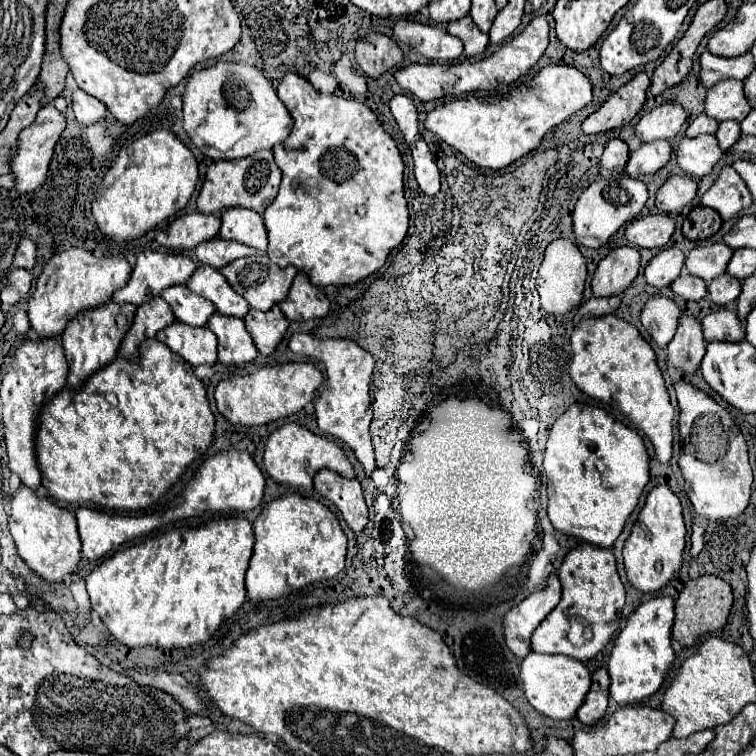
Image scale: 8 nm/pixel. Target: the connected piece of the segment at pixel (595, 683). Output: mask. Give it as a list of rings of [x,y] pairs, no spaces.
[[[604,667],[596,669],[592,673],[592,687],[588,691],[588,697],[584,699],[582,707],[578,709],[578,719],[584,723],[584,725],[592,725],[596,723],[606,707],[608,707],[608,687],[610,687],[610,677],[608,677],[608,671]]]

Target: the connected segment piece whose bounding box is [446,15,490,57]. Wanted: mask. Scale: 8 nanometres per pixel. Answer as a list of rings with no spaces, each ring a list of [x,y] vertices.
[[[470,15],[462,17],[460,21],[450,21],[446,29],[448,29],[448,33],[452,33],[452,35],[456,35],[456,37],[462,39],[462,43],[464,43],[464,55],[466,57],[480,55],[486,49],[488,41],[490,41],[488,33],[482,33],[474,25],[474,21],[472,21]]]

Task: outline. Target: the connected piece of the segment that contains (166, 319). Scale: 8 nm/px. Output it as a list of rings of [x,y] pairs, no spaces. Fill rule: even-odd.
[[[152,297],[152,301],[146,301],[144,305],[138,307],[134,323],[130,327],[130,331],[124,335],[122,345],[120,345],[120,355],[122,357],[138,357],[138,345],[146,339],[146,337],[156,337],[156,333],[168,325],[172,325],[174,313],[170,309],[170,305],[162,299],[162,297]]]

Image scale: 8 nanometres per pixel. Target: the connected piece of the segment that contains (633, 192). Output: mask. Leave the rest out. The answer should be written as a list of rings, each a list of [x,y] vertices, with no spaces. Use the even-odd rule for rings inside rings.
[[[612,175],[610,179],[594,181],[590,187],[582,191],[574,209],[574,235],[576,241],[584,247],[598,249],[602,247],[610,235],[614,235],[622,225],[632,221],[644,207],[648,199],[648,187],[644,181],[628,177],[628,175]]]

